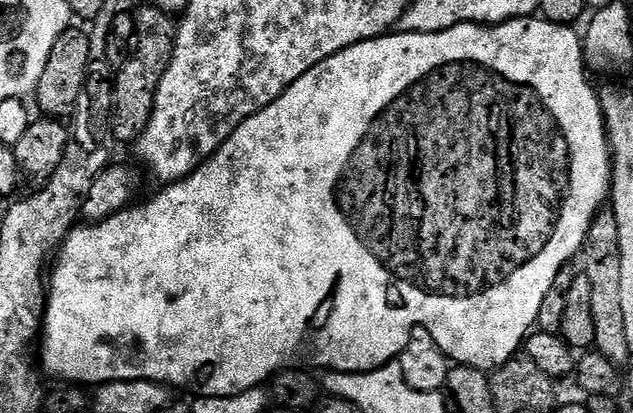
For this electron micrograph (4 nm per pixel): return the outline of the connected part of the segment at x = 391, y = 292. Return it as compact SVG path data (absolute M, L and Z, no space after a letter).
M525 17L523 19L510 19L507 23L495 25L477 25L475 23L459 23L438 33L389 33L381 35L379 39L362 41L353 47L342 49L334 53L326 61L314 65L294 85L284 90L284 95L278 97L268 107L263 107L246 121L240 123L221 147L206 160L194 173L177 183L169 183L160 191L145 207L129 206L112 215L109 219L103 219L101 223L91 225L73 226L64 238L64 242L58 248L55 256L56 268L50 271L50 286L46 291L46 306L42 320L42 343L44 348L39 348L38 359L52 375L61 375L64 381L72 385L99 385L113 383L114 381L130 381L131 379L151 379L153 383L167 385L169 388L184 387L192 379L192 387L197 396L203 397L230 397L243 391L249 391L255 387L267 384L275 376L277 371L285 369L317 369L325 367L325 372L347 371L359 373L373 371L376 367L385 367L393 362L402 349L406 349L406 341L410 341L410 333L415 327L427 327L431 331L434 341L445 351L453 364L465 367L477 367L480 371L491 373L501 367L507 359L512 358L521 350L522 344L527 340L530 332L537 326L539 310L550 285L554 282L562 268L571 264L572 258L579 256L584 249L584 242L588 236L590 225L600 214L602 208L609 202L612 189L612 151L608 148L608 134L604 128L604 118L600 108L600 97L597 88L588 84L589 72L584 66L584 48L579 34L576 35L571 26L562 23L551 23L543 17Z

